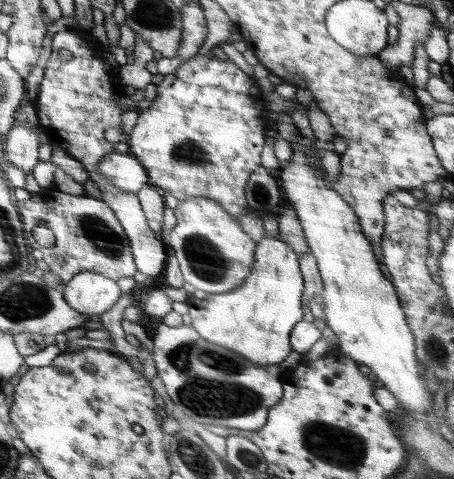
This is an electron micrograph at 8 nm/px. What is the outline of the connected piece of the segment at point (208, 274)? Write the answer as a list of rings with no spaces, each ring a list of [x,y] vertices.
[[[205,196],[179,201],[174,211],[178,223],[171,230],[166,244],[171,246],[181,262],[185,280],[196,289],[212,294],[240,288],[253,269],[256,242],[242,230],[239,219],[217,200]]]

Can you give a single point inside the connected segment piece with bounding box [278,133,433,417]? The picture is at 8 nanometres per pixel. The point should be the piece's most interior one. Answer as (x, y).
(361, 308)

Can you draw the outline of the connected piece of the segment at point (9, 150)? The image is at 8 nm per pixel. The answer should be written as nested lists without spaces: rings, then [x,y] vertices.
[[[18,124],[4,142],[6,158],[28,173],[33,173],[40,164],[40,146],[42,146],[40,131],[37,128],[28,128]]]

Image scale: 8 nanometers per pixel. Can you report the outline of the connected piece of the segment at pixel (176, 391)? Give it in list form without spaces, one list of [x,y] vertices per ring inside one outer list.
[[[162,323],[157,335],[153,338],[155,349],[154,359],[159,375],[167,392],[176,402],[176,406],[190,418],[202,424],[216,424],[216,426],[231,426],[240,430],[255,431],[262,429],[267,422],[267,414],[271,406],[282,400],[282,382],[280,382],[279,364],[268,364],[264,367],[250,362],[238,352],[232,352],[226,346],[214,344],[200,335],[200,332],[191,324],[180,327],[168,326]]]

